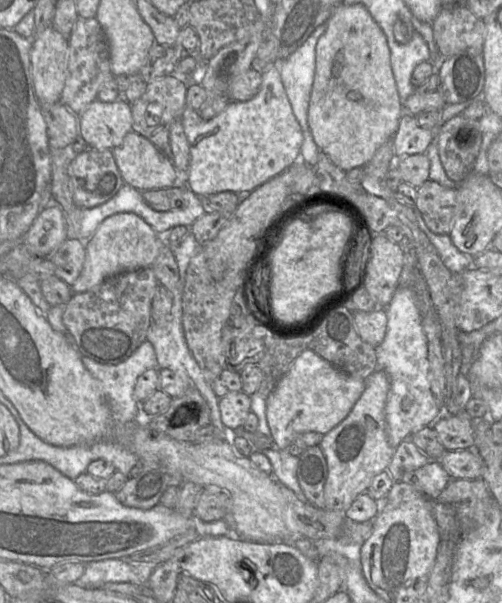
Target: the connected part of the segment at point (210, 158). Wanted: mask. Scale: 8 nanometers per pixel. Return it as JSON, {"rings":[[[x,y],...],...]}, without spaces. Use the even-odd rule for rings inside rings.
{"rings":[[[274,64],[266,68],[262,72],[261,77],[262,82],[259,91],[252,99],[245,102],[229,101],[226,108],[210,120],[202,119],[198,111],[188,106],[185,107],[181,116],[181,121],[190,146],[190,166],[187,173],[184,174],[184,176],[187,183],[187,187],[198,196],[206,196],[210,194],[219,193],[222,191],[232,191],[239,195],[244,196],[245,194],[250,193],[258,186],[267,182],[274,176],[282,173],[284,170],[286,170],[291,165],[295,164],[300,159],[300,148],[303,143],[303,134],[300,124],[298,123],[297,119],[293,114],[290,102],[284,89],[280,76],[279,64]]]}

